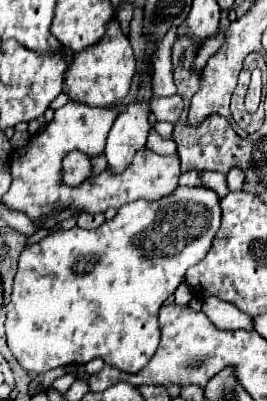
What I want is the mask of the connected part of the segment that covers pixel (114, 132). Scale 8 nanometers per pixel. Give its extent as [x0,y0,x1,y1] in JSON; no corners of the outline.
[106,102,150,174]

